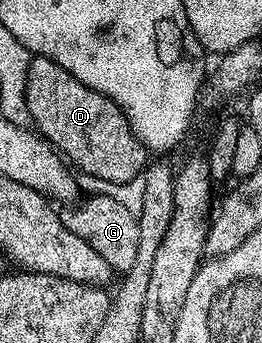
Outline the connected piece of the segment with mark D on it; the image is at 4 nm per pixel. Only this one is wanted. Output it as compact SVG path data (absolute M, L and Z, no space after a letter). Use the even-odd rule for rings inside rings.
M32 55L29 62L27 115L38 135L97 182L132 182L149 163L147 147L133 134L124 112L105 94L77 82L69 70L44 56Z

